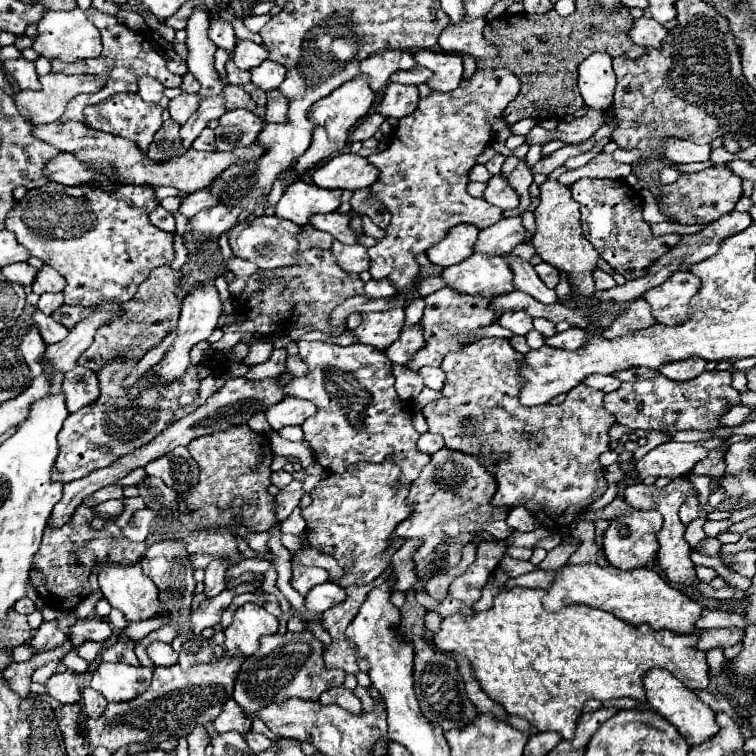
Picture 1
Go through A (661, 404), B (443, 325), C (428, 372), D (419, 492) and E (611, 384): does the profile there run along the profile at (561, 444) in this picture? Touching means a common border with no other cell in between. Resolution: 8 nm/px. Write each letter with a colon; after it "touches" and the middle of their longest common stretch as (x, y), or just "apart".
A: touches (607, 409)
B: touches (454, 351)
C: touches (445, 377)
D: touches (488, 471)
E: touches (594, 388)

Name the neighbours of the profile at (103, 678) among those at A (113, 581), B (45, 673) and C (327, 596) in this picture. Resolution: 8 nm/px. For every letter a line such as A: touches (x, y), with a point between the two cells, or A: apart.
A: apart
B: apart
C: apart

